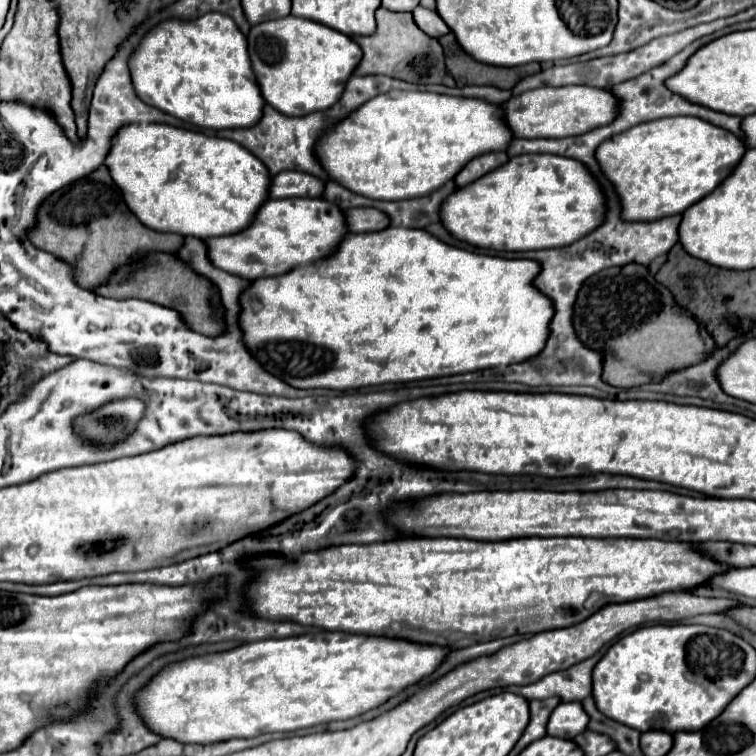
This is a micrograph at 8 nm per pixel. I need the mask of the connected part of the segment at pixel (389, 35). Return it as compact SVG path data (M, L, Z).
M383 7L377 9L377 31L367 37L353 37L353 41L361 47L363 59L361 65L355 67L357 75L389 75L393 79L401 79L407 83L423 83L423 85L447 85L455 87L453 77L445 69L443 49L437 39L425 35L411 19L411 13L393 13Z

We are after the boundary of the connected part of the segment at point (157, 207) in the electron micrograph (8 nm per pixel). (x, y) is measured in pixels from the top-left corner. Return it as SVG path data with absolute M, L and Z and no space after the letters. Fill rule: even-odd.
M131 123L121 127L111 141L105 165L121 189L123 201L141 223L155 231L193 235L197 239L243 231L251 223L253 213L265 203L271 181L267 167L259 159L253 159L239 143L165 123Z

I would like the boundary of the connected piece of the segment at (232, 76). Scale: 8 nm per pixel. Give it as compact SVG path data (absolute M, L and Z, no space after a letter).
M217 11L197 19L171 17L155 25L131 53L129 71L141 101L199 127L249 127L263 115L265 101L249 67L245 35L229 15Z

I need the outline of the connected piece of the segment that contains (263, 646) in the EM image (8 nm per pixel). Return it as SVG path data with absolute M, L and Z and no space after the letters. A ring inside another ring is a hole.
M319 631L319 633L285 637L285 639L263 639L263 641L239 645L239 647L235 647L231 651L225 651L225 653L191 657L191 659L185 659L181 663L173 663L173 665L165 667L145 689L141 689L137 693L137 699L135 701L137 701L139 713L145 719L145 723L147 723L149 729L153 729L155 733L159 733L161 737L171 737L171 739L177 739L181 743L203 743L205 745L205 743L225 741L225 739L233 739L233 737L253 737L253 735L275 733L275 731L297 731L297 729L305 729L305 727L313 727L313 725L321 725L321 723L345 721L345 719L363 715L363 713L367 713L367 711L383 705L385 701L389 701L391 697L395 697L397 693L401 693L403 689L407 689L409 685L415 685L423 677L431 675L445 661L445 657L449 653L451 653L451 649L423 645L423 643L411 643L407 639L389 639L389 637L373 637L373 635L353 635L353 633L341 633L341 631Z

